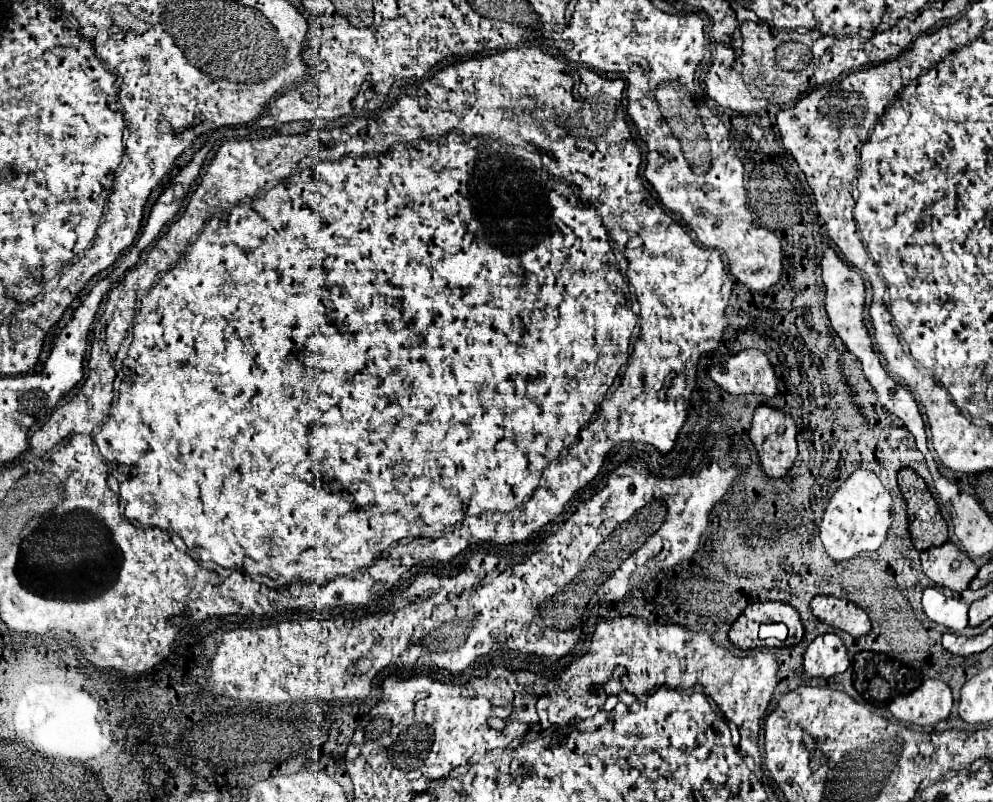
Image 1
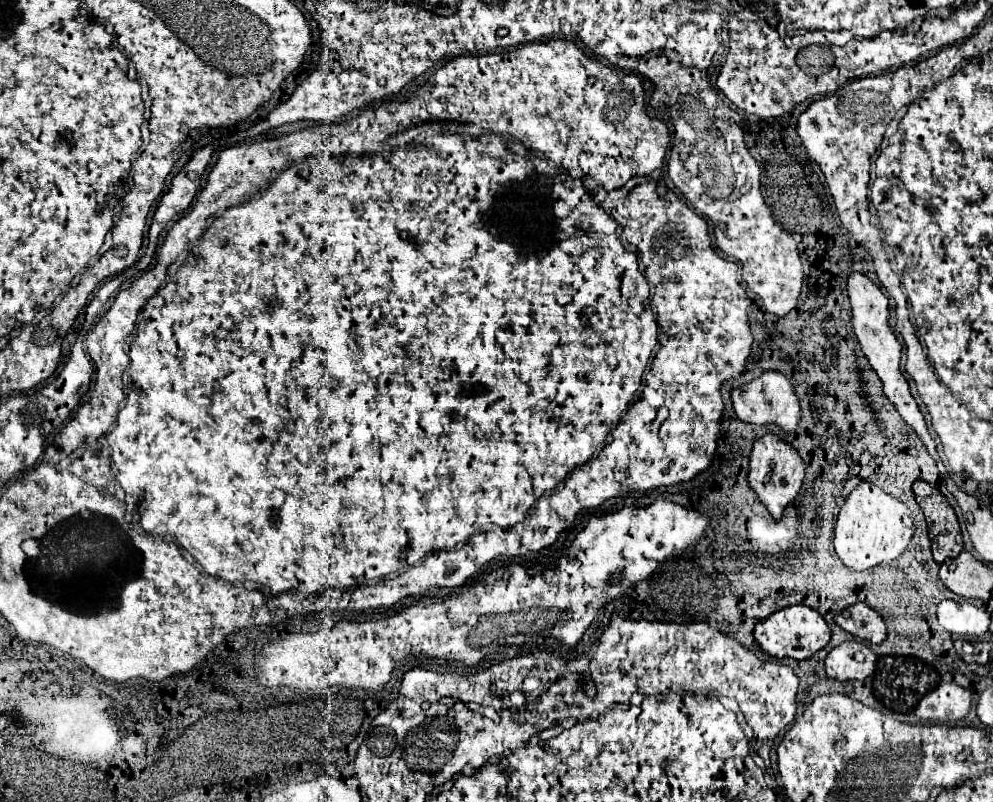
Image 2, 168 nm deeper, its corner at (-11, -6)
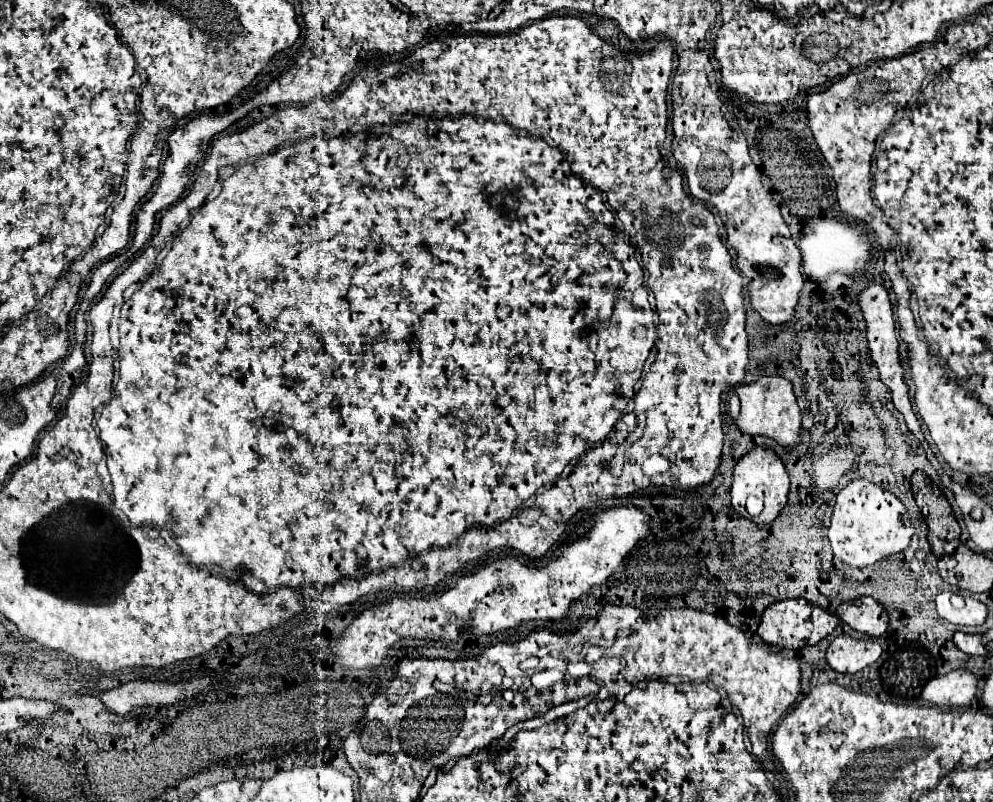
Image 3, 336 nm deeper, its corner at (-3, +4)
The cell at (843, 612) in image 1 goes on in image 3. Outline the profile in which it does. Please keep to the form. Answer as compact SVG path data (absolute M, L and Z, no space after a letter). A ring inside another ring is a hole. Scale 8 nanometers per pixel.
M863 596L857 602L843 602L837 608L837 616L847 622L853 630L869 636L881 636L887 630L887 612L871 596Z

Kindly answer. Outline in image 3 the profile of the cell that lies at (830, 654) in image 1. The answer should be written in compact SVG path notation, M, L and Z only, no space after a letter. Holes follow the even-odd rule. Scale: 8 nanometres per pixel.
M837 636L827 648L827 662L835 672L855 674L873 664L881 656L879 642L855 640L851 636Z

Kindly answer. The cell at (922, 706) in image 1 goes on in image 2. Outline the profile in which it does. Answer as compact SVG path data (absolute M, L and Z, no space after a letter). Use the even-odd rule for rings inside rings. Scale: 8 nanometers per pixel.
M939 684L935 690L931 690L927 696L921 698L921 702L915 708L915 716L923 722L957 722L963 720L971 708L973 692L955 684Z

